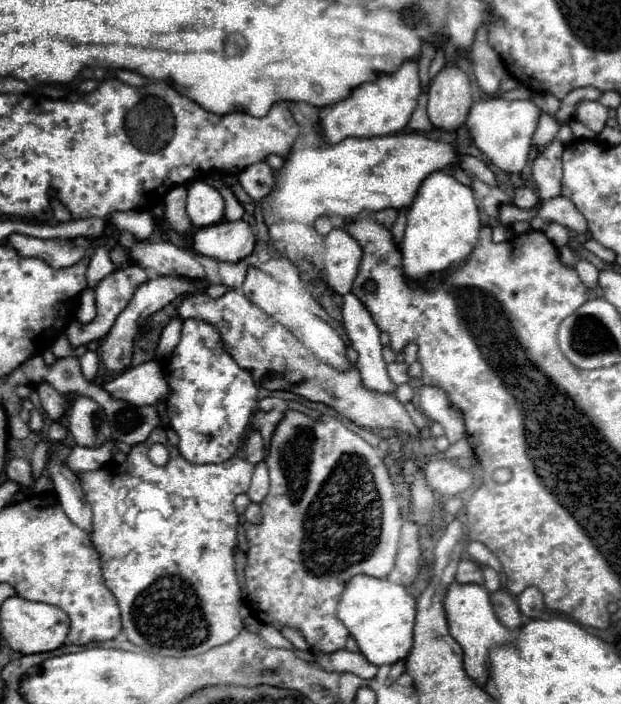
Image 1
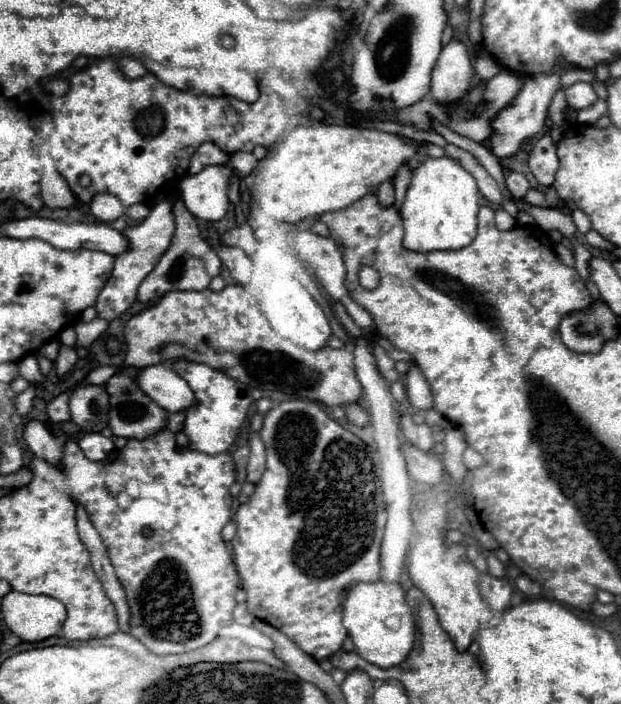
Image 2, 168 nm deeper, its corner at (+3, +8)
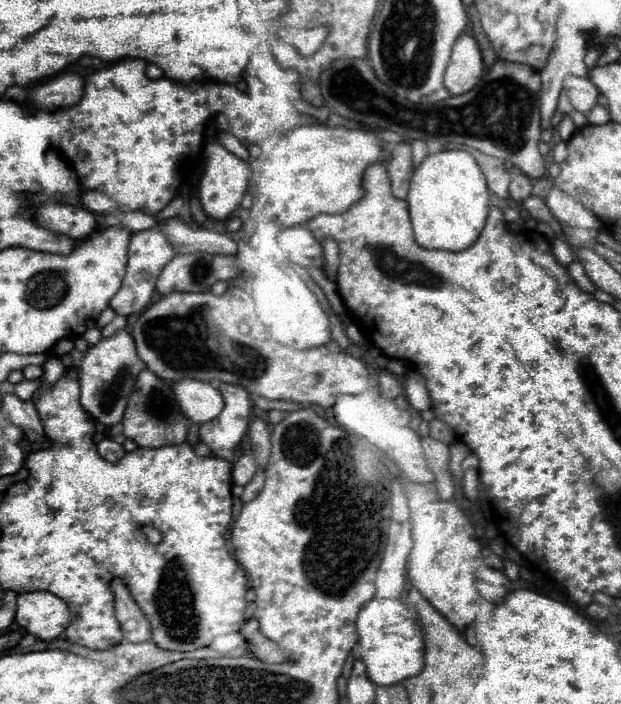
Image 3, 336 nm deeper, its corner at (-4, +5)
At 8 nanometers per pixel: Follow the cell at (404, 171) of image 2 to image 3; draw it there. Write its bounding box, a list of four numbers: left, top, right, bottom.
[412,140,428,168]

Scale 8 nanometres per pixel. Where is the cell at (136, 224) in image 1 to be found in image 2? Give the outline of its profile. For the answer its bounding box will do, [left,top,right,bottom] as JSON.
[89,195,125,223]

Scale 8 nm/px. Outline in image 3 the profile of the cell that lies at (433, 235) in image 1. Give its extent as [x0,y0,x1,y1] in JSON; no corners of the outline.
[406,150,488,252]

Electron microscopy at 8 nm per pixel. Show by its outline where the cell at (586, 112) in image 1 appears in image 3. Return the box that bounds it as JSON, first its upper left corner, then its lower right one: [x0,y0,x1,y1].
[564,76,598,114]

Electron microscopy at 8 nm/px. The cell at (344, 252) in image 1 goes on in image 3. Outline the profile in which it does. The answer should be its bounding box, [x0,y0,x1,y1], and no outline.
[280,226,324,268]

